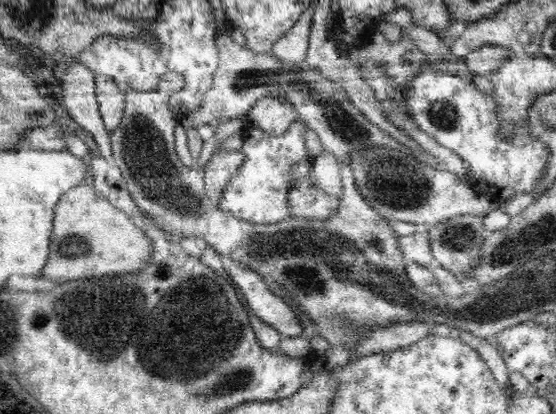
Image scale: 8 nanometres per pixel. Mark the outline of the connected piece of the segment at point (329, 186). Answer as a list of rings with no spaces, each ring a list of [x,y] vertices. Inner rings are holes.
[[[324,150],[312,161],[312,167],[308,173],[311,184],[334,195],[338,200],[342,194],[342,176],[339,171],[339,162],[334,153]]]

